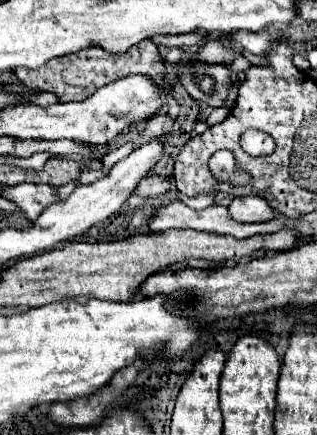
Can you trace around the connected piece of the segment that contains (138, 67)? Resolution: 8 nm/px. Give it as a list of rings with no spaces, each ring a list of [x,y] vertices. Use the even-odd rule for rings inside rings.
[[[144,41],[136,47],[130,47],[130,51],[126,51],[124,55],[112,55],[104,49],[84,49],[72,55],[64,55],[60,59],[52,59],[48,63],[44,63],[44,67],[32,69],[28,71],[26,67],[18,67],[16,75],[18,79],[28,85],[32,91],[52,91],[60,97],[60,101],[68,103],[68,101],[84,101],[86,97],[90,97],[98,87],[108,85],[120,77],[128,77],[128,75],[150,75],[152,79],[156,79],[158,83],[162,83],[164,87],[168,87],[168,83],[164,81],[164,61],[160,59],[160,51],[154,43]]]

